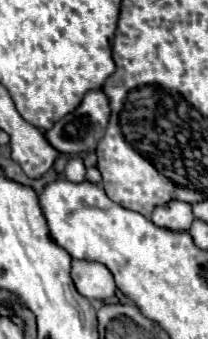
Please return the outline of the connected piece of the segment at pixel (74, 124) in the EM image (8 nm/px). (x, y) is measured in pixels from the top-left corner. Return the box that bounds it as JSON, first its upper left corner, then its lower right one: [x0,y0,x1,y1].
[46,90,110,154]

